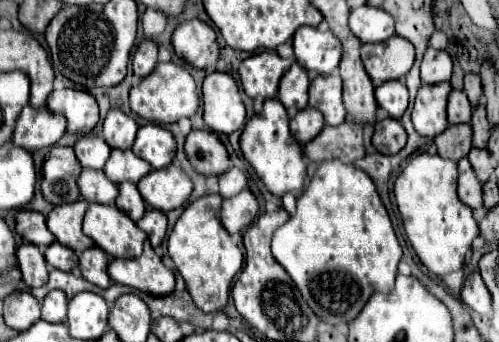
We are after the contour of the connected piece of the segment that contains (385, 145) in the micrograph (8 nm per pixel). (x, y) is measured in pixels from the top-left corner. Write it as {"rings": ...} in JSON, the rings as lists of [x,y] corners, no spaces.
{"rings":[[[386,117],[374,125],[372,143],[380,153],[394,155],[406,145],[406,131],[400,125],[400,121]]]}

